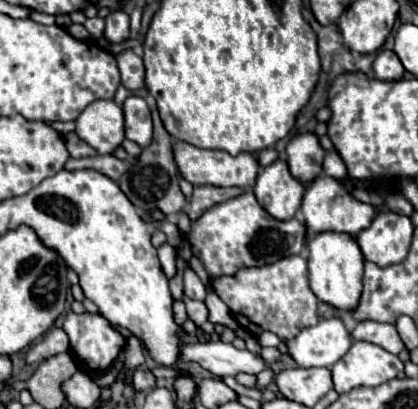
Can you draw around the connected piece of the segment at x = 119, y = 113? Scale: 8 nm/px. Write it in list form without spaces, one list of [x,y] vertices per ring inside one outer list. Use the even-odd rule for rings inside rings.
[[[113,100],[91,102],[79,114],[75,126],[79,138],[93,146],[99,154],[111,154],[125,138],[123,110]]]

